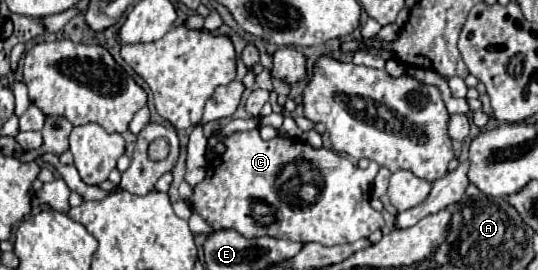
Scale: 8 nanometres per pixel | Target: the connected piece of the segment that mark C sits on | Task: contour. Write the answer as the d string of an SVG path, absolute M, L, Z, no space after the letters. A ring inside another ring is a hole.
M257 129L233 133L225 137L223 143L225 151L209 161L207 177L193 187L193 195L189 197L193 211L197 211L215 231L235 229L239 235L247 239L267 235L275 239L289 239L301 243L315 241L321 245L339 245L339 243L353 243L361 237L369 237L377 229L383 229L385 225L383 215L370 205L371 183L381 169L375 161L371 161L367 169L359 169L347 157L327 147L315 149L299 139L289 139L289 137L275 137L271 141L263 141ZM295 161L297 161L297 171L281 171L285 165ZM311 191L315 191L317 195L311 197ZM255 201L269 205L267 217L263 217L265 213L261 211L251 211L251 205Z

